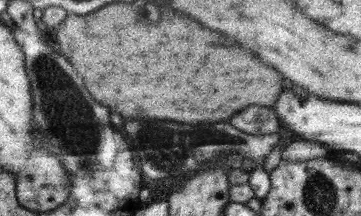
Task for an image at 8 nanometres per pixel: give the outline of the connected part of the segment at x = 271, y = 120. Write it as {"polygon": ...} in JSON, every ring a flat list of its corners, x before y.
{"polygon":[[252,106,240,112,240,116,234,116,230,124,241,132,255,136,279,134,284,131,276,111,264,106]]}

